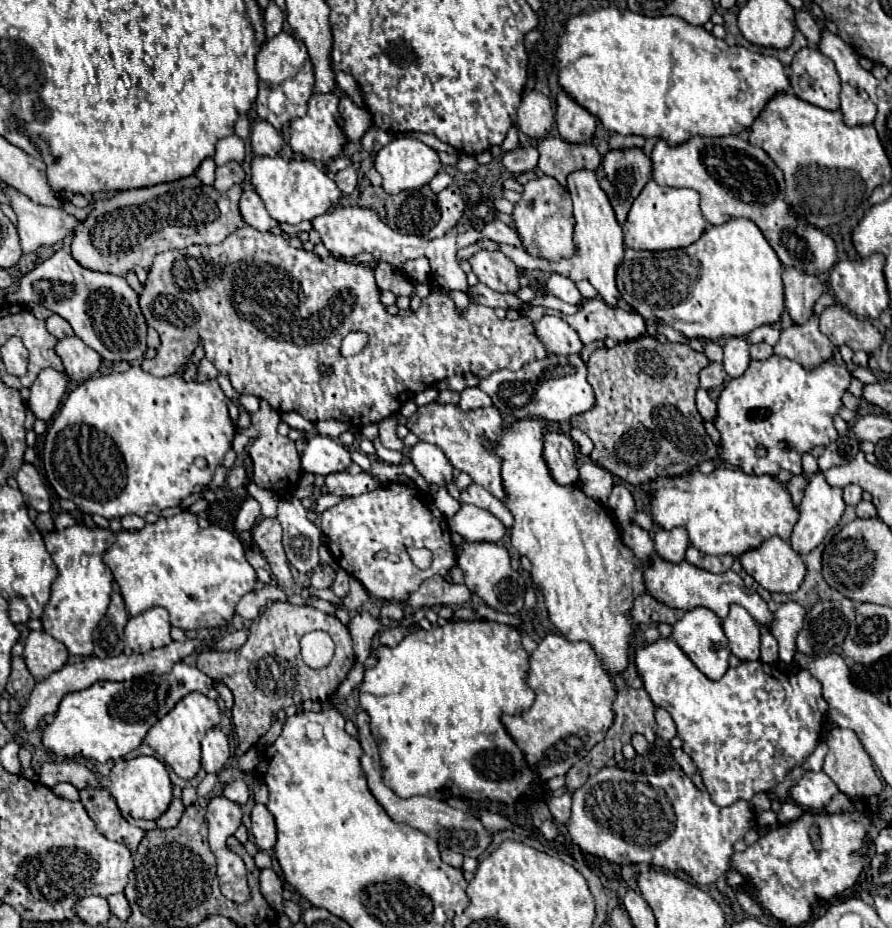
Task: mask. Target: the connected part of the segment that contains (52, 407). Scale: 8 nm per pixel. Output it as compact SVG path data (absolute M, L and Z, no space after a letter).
M51 367L43 369L35 383L31 385L31 397L29 407L35 413L35 417L43 421L51 421L51 417L57 413L61 405L61 397L65 395L69 385L69 377L63 371L55 371Z

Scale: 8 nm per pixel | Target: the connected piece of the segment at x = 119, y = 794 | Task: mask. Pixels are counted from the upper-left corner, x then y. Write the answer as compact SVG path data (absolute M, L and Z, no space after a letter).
M135 757L115 761L109 773L109 781L109 793L115 799L117 807L123 813L129 813L133 819L159 819L173 799L167 767L157 757Z

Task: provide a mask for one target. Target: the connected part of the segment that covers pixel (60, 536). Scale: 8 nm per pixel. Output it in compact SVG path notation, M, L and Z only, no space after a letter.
M73 525L63 531L43 533L45 547L59 569L59 577L53 583L51 599L41 617L43 629L61 641L71 655L91 655L91 633L107 613L113 591L113 575L103 563L103 553L115 543L115 533L109 529L89 529L85 525Z

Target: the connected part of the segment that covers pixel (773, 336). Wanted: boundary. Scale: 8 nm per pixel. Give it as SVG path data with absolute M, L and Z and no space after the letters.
M761 325L755 331L751 331L747 339L749 339L749 343L761 343L761 341L765 341L769 345L775 345L779 341L779 329L775 329L773 325Z

